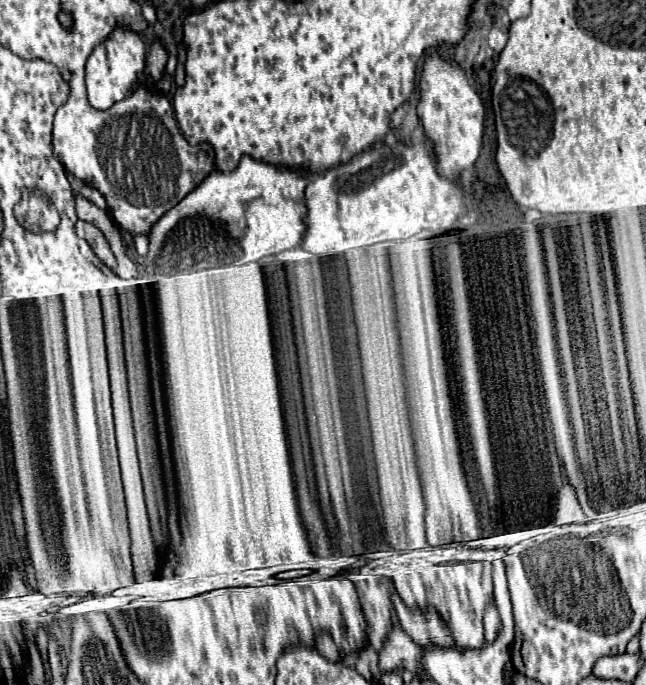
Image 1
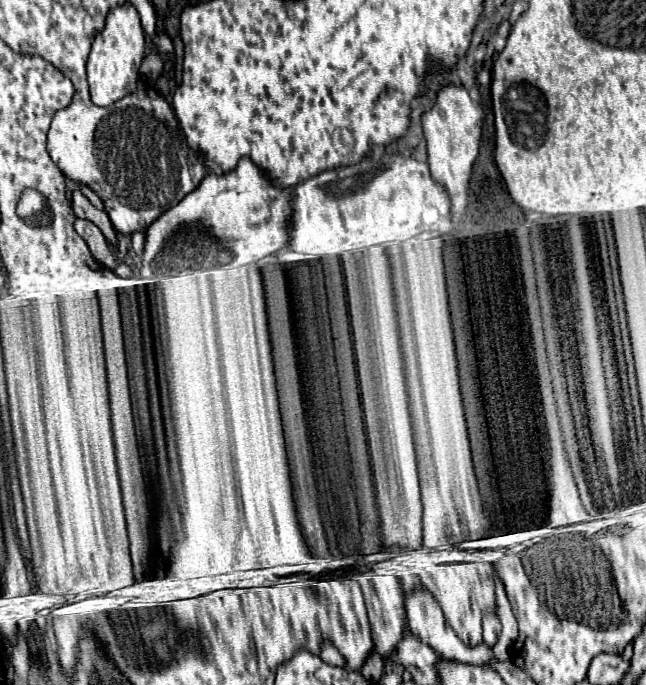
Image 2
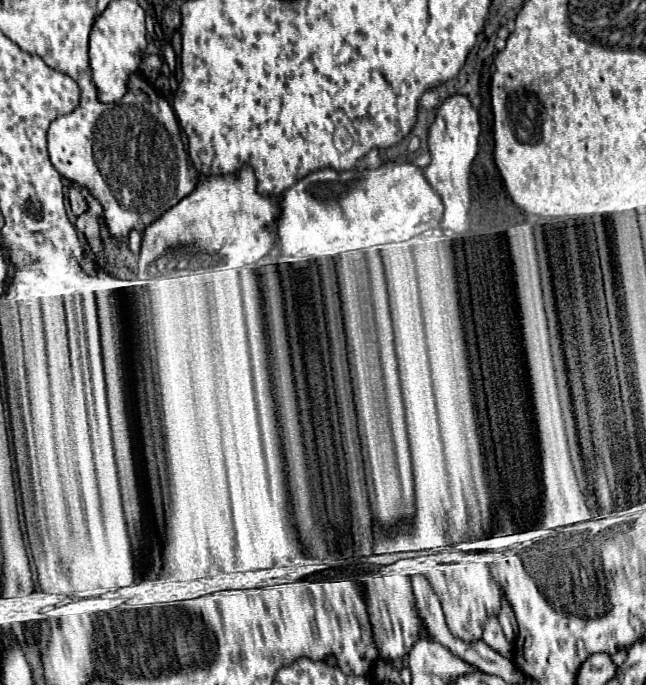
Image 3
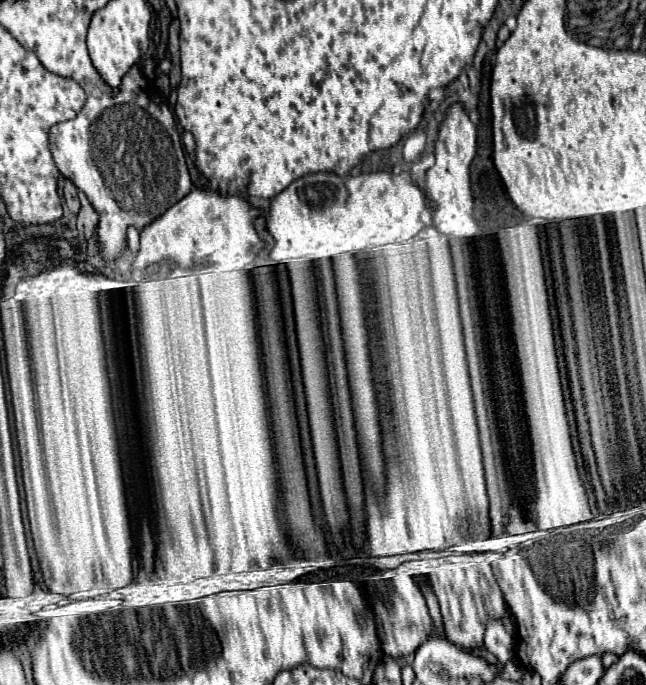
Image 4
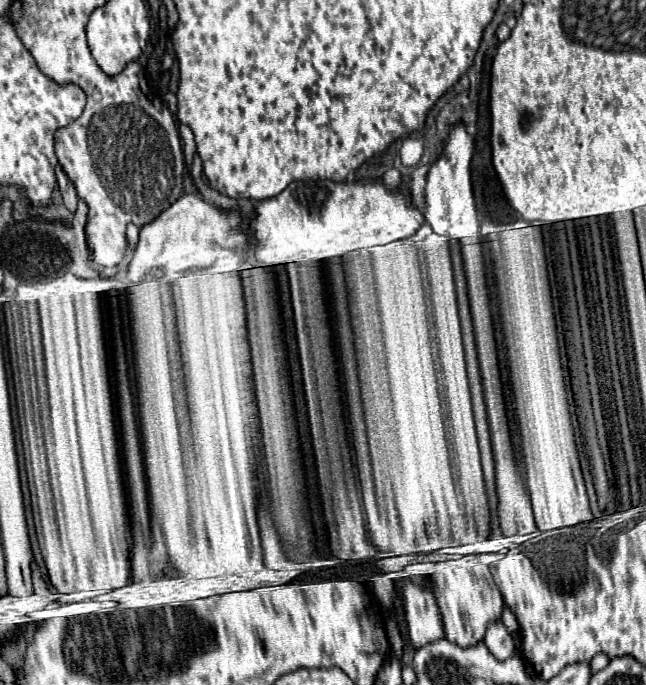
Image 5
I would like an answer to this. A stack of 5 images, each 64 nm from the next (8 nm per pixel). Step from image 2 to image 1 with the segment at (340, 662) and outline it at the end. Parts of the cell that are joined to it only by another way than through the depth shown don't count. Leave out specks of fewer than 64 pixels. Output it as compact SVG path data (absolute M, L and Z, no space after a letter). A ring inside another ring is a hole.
M318 634L314 648L316 648L322 656L328 656L328 660L344 660L344 658L338 656L338 646L334 644L334 640L332 640L330 634Z

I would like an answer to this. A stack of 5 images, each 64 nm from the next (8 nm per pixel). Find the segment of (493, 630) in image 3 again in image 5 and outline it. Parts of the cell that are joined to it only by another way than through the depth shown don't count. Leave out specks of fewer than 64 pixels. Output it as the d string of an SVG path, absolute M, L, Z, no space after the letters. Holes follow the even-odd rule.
M496 620L488 626L486 636L484 636L484 644L488 646L490 654L498 660L508 660L510 654L516 654L516 640L512 638L512 634L506 630L506 626L502 624L502 620Z

